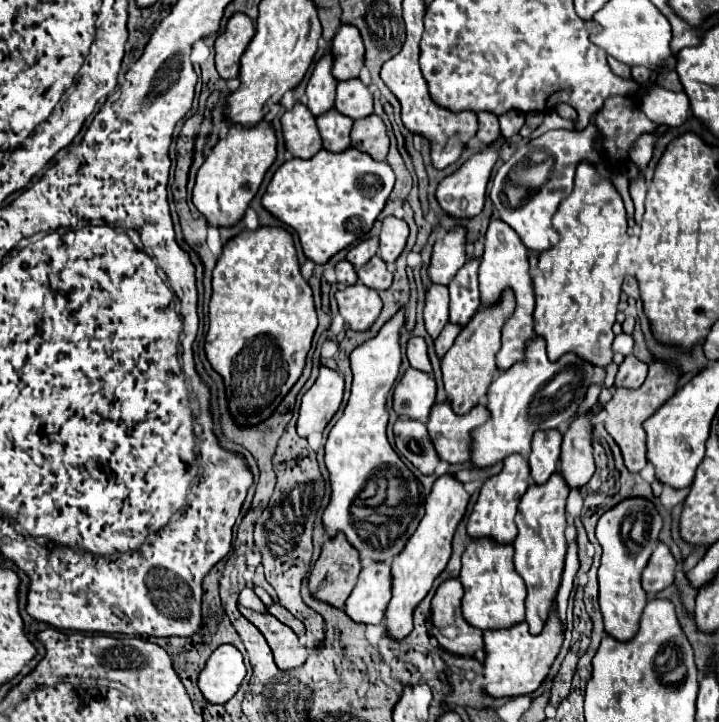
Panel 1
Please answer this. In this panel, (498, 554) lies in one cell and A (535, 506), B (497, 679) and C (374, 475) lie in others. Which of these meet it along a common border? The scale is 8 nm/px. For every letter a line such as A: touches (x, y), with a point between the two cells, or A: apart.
A: touches (521, 579)
B: touches (504, 627)
C: apart

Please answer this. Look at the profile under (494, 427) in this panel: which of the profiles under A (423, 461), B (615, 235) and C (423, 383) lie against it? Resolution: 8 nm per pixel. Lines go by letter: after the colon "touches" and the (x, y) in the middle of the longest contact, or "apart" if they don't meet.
A: apart
B: touches (564, 353)
C: apart

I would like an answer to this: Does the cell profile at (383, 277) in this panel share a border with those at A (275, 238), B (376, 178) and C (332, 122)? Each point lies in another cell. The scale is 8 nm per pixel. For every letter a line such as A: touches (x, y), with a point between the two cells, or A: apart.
A: apart
B: apart
C: apart

